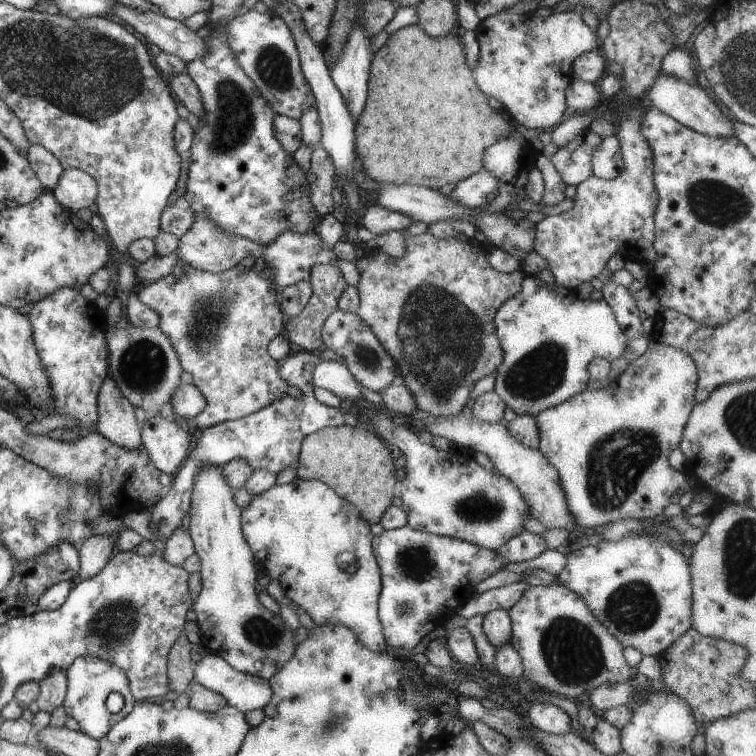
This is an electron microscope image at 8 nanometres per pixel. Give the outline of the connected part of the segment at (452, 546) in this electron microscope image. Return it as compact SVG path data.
M407 524L374 536L372 549L381 573L381 590L377 602L378 617L389 651L394 648L411 650L430 630L443 626L448 619L457 614L457 608L475 595L476 584L506 564L497 558L495 552L487 548L479 548L457 538L419 532Z

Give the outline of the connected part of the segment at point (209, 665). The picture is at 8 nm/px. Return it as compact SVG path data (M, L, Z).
M213 653L195 664L192 682L220 694L242 713L262 709L272 693L267 680L235 670Z

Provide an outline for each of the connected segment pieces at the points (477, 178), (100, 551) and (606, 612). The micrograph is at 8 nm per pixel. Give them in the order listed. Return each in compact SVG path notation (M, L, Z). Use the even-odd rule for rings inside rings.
M485 169L471 174L467 178L455 183L455 188L449 192L451 202L459 206L474 208L489 204L497 194L499 182Z
M107 532L101 535L89 535L78 546L79 570L75 581L93 578L109 562L113 555L115 535Z
M632 536L617 542L600 540L579 550L568 550L567 562L556 574L557 582L576 592L587 604L593 618L619 642L622 648L637 649L642 655L659 655L677 636L690 629L691 590L690 574L685 558L660 536Z

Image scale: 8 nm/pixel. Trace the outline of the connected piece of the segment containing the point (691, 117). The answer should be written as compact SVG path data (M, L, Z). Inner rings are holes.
M659 71L655 80L653 80L653 84L643 96L647 96L647 100L653 108L657 108L659 112L663 112L663 114L670 116L673 120L699 134L719 136L719 138L735 137L733 130L731 130L731 118L721 114L715 102L697 84L687 84L683 80L677 80L675 76L669 76L669 74L663 74Z

